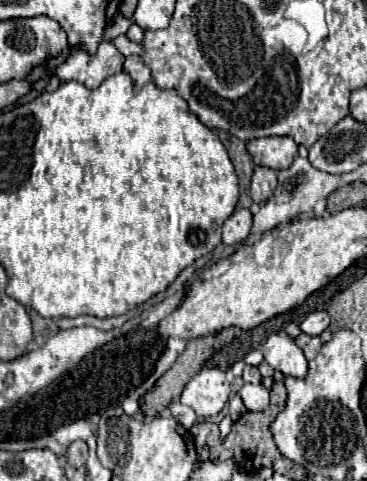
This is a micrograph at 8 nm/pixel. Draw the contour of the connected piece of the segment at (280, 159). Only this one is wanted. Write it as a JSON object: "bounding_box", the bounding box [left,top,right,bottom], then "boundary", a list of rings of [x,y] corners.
{"bounding_box":[246,137,298,171],"boundary":[[[262,137],[246,143],[248,153],[256,165],[270,167],[274,171],[288,169],[298,153],[298,145],[290,137]]]}

